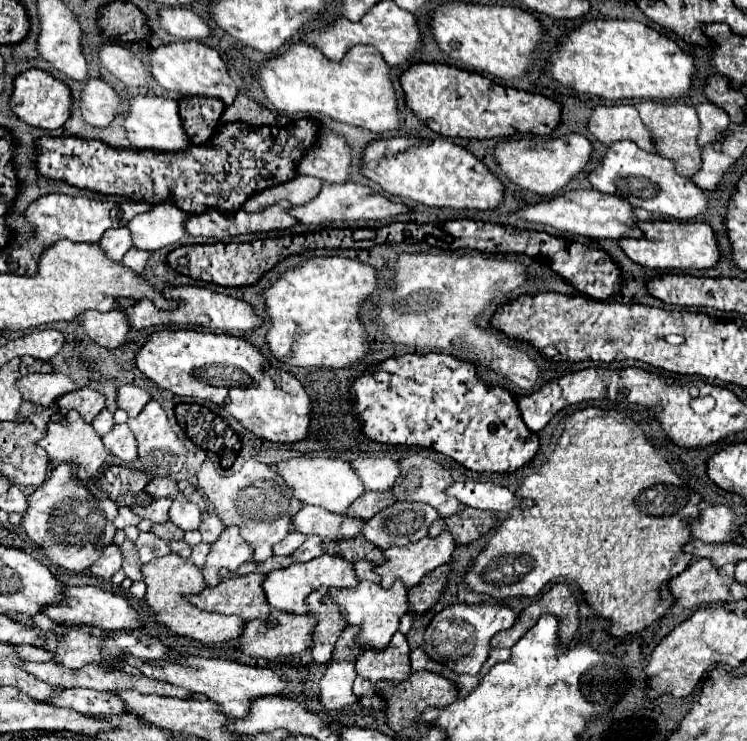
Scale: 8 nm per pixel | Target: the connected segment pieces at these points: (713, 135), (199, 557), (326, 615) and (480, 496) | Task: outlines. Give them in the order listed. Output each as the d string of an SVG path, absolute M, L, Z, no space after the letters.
M701 101L699 105L695 105L695 109L697 109L697 115L699 115L699 123L701 123L697 141L703 147L703 145L717 141L717 137L727 131L731 121L723 113L723 109L719 109L717 105L711 105L709 101Z
M199 543L199 545L195 545L195 547L193 547L193 553L191 553L189 561L191 561L193 565L199 565L199 569L201 569L207 553L209 553L209 545L207 545L207 543Z
M325 587L313 591L305 603L309 605L307 613L317 619L313 641L311 641L311 659L317 665L325 665L331 661L333 645L341 635L345 623L339 617L339 607L329 599Z
M465 481L465 483L453 483L447 491L449 497L455 497L459 503L473 507L473 509L485 509L493 513L509 513L519 505L519 499L501 485L495 483L481 483L481 481Z

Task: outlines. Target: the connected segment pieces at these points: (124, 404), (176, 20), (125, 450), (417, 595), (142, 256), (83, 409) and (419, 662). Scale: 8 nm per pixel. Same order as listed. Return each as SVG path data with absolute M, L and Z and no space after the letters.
M123 385L117 391L117 407L127 411L129 417L137 417L149 399L151 395L145 389L135 385Z
M163 7L157 11L159 25L177 39L205 39L211 35L211 29L201 21L199 15L195 15L189 9L183 7Z
M127 423L115 425L107 435L101 437L105 447L119 457L123 463L131 463L137 457L137 441L131 433L131 429L127 427Z
M451 562L447 563L447 569L445 565L441 565L435 571L427 573L419 585L409 589L409 613L425 613L439 601L446 587L449 571Z
M131 247L129 253L125 253L125 257L121 259L121 265L129 267L129 269L133 269L137 275L141 275L143 269L145 269L147 259L149 259L149 253L147 253L147 251L141 251L141 249Z
M83 387L83 389L77 389L77 391L71 391L71 393L65 393L57 405L61 409L75 409L83 421L91 423L95 419L95 415L105 407L105 397L89 387Z
M413 647L413 649L411 649L409 661L411 661L411 671L431 671L431 673L437 673L437 671L439 671L437 663L433 663L433 661L423 653L421 647Z

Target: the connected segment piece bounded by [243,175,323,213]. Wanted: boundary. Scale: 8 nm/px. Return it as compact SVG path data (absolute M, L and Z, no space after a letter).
M297 175L297 177L293 177L293 181L279 183L275 187L263 189L261 193L253 193L243 203L243 209L249 213L255 213L255 211L261 211L261 209L277 203L277 201L289 201L291 205L303 205L303 203L311 201L313 197L317 197L321 187L323 187L323 183L315 177Z

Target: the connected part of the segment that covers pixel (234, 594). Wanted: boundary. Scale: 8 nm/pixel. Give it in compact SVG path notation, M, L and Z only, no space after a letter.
M229 575L219 581L215 587L205 587L197 595L187 595L185 599L207 613L221 615L237 615L245 621L249 619L265 619L271 609L265 601L263 593L263 575Z

